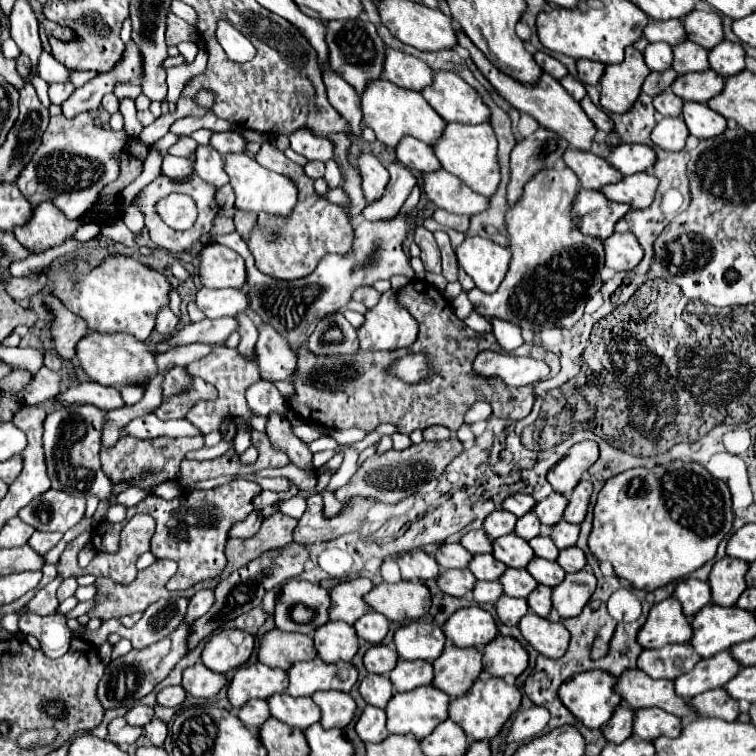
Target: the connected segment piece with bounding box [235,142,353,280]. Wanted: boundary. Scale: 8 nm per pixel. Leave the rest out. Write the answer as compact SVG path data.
M263 142L259 154L255 160L273 172L279 172L293 180L293 184L299 190L297 204L291 212L291 216L277 216L267 212L247 212L237 210L235 212L235 226L241 238L247 242L251 254L255 256L255 266L265 272L267 276L279 278L279 280L295 280L311 274L319 260L331 252L345 254L351 250L353 244L353 226L349 222L349 214L345 208L331 204L327 198L319 196L313 188L313 178L309 178L303 170L303 166L291 162L281 150L277 150L271 142Z

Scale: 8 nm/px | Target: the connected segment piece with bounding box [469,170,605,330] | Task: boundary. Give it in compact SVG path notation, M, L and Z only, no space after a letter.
M545 170L529 180L523 198L507 212L511 264L501 286L493 294L479 288L469 292L477 314L499 318L525 330L571 328L581 320L585 302L603 284L599 270L605 254L601 240L583 236L571 222L571 200L577 190L577 176L571 170Z

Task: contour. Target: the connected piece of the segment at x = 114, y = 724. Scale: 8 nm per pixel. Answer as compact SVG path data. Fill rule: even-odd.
M115 718L109 722L109 740L119 744L119 746L127 746L133 744L139 736L141 736L141 728L129 726L123 718Z

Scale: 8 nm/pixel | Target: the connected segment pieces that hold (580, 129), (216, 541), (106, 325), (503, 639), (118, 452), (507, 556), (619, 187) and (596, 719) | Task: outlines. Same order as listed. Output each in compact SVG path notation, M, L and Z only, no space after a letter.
M463 30L457 32L457 44L467 48L469 54L471 54L471 60L475 62L475 66L481 70L481 74L493 84L493 88L501 94L501 98L505 98L511 106L515 106L519 112L527 112L529 116L533 116L537 120L539 126L559 134L563 140L567 140L573 148L577 150L589 150L591 142L593 142L593 136L595 136L595 126L593 122L587 118L587 114L583 112L583 108L565 92L565 88L547 72L541 74L541 78L535 82L535 84L523 84L507 74L503 74L499 68L495 68L485 56L483 52L465 36Z
M233 480L225 486L215 486L211 490L189 490L187 496L181 494L173 500L149 494L143 502L127 508L127 520L135 514L151 514L157 522L157 538L151 540L151 552L157 558L171 558L179 564L177 574L167 582L169 590L183 590L197 582L217 578L225 564L225 542L227 532L233 522L243 520L251 510L251 500L261 492L261 488L247 480Z
M113 256L107 258L101 266L93 268L87 274L71 274L67 270L53 272L51 266L43 268L53 282L51 294L59 298L73 314L81 316L91 330L99 332L127 332L137 340L147 340L153 326L157 310L169 302L169 280L141 264L133 256Z
M501 634L483 648L483 670L493 676L519 676L527 668L527 660L529 656L517 640Z
M119 438L113 448L101 450L101 464L107 476L111 476L113 482L119 480L131 480L133 484L151 488L165 480L177 480L179 478L179 462L183 460L185 452L203 448L203 438L151 438L151 440L139 440L139 438Z
M515 534L499 536L491 542L491 546L493 546L493 552L491 552L493 558L511 568L525 568L527 562L535 556L529 544Z
M647 172L625 176L615 184L607 184L601 192L613 202L625 202L631 208L647 208L653 202L653 194L657 188L657 178Z
M579 672L559 688L559 698L563 706L587 728L601 728L621 702L621 696L613 686L615 676L609 672Z

